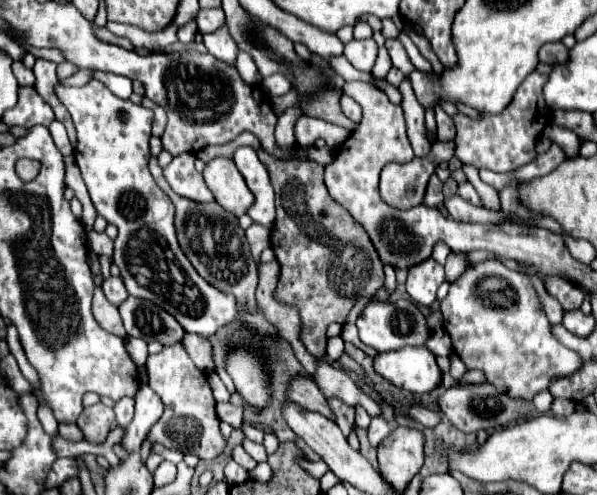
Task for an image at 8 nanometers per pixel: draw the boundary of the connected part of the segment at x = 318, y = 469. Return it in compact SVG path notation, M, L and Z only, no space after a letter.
M300 458L298 464L304 468L311 476L320 479L328 470L327 464L323 460L317 462L307 461Z

